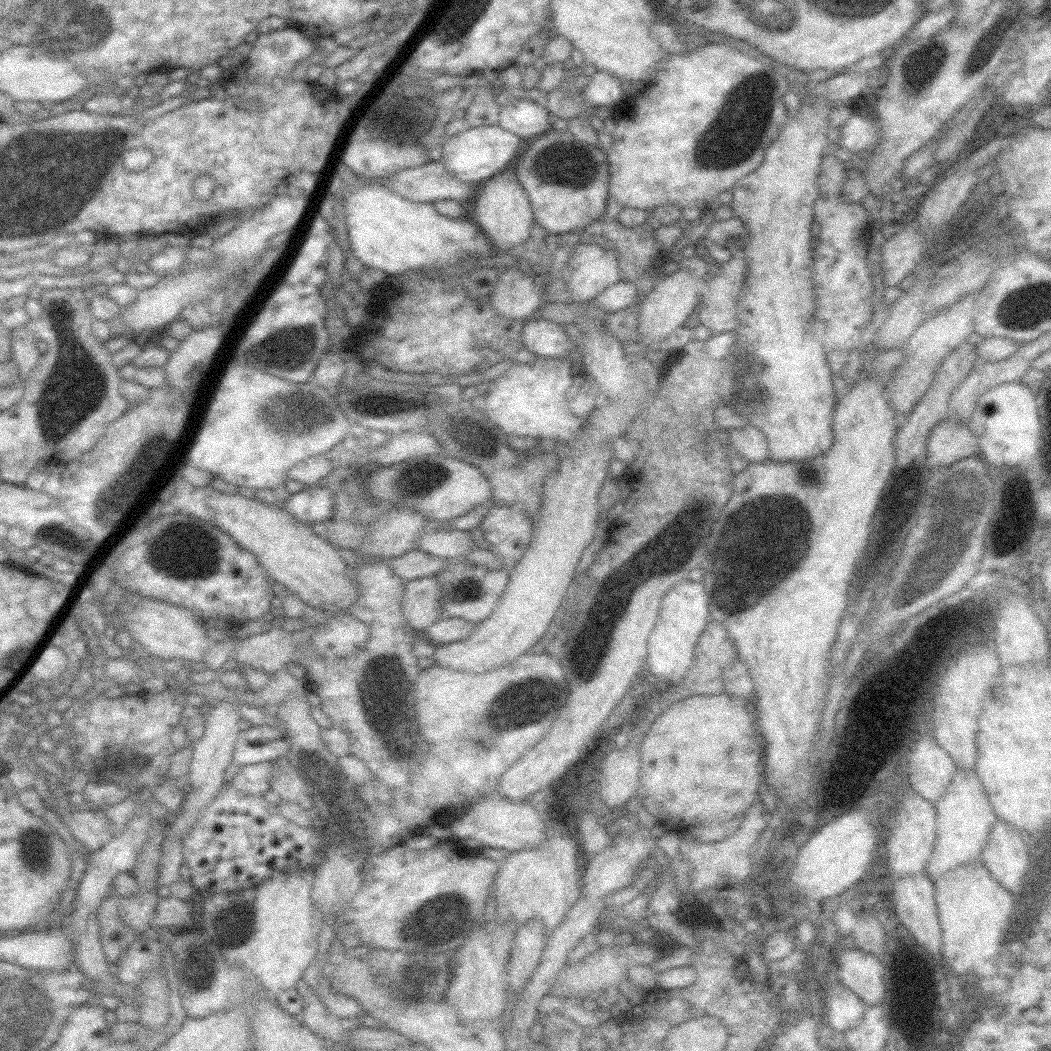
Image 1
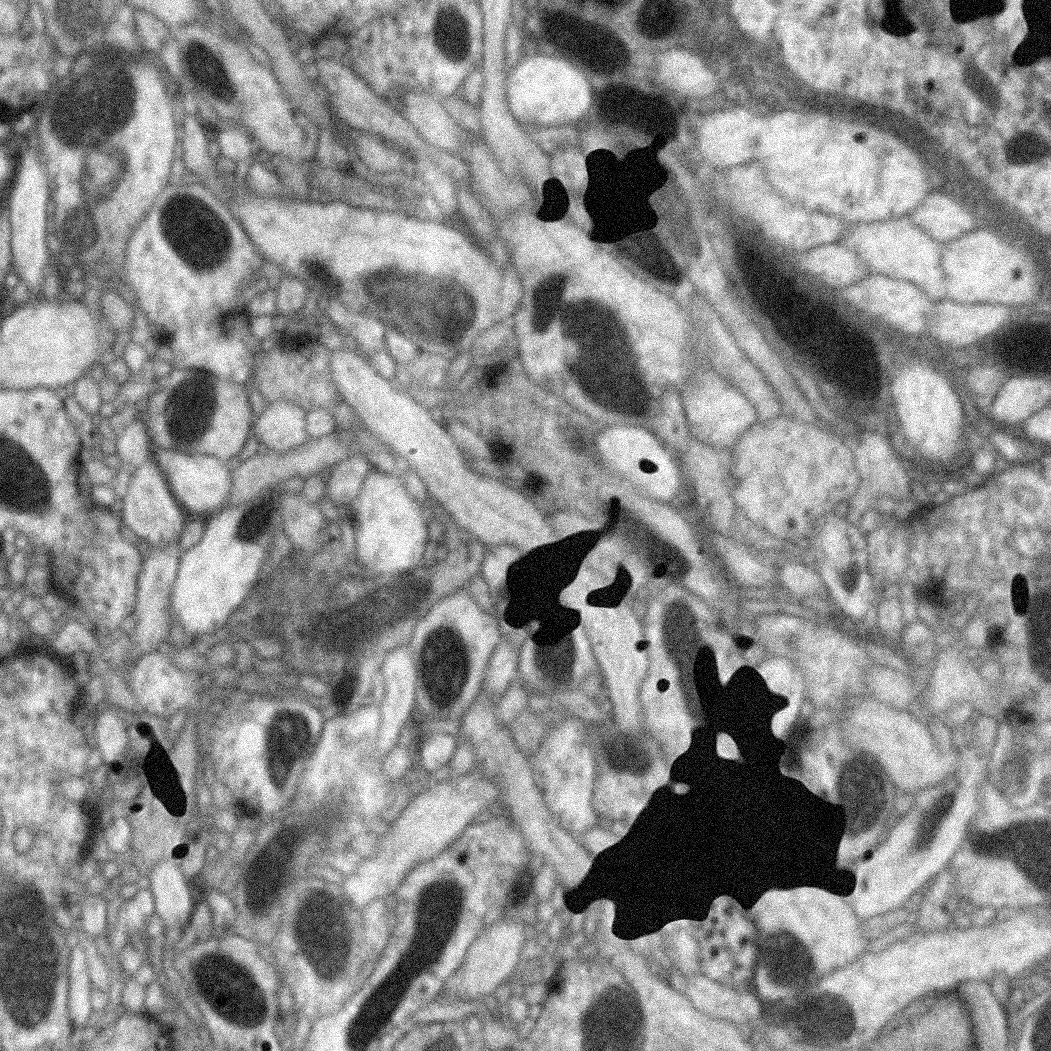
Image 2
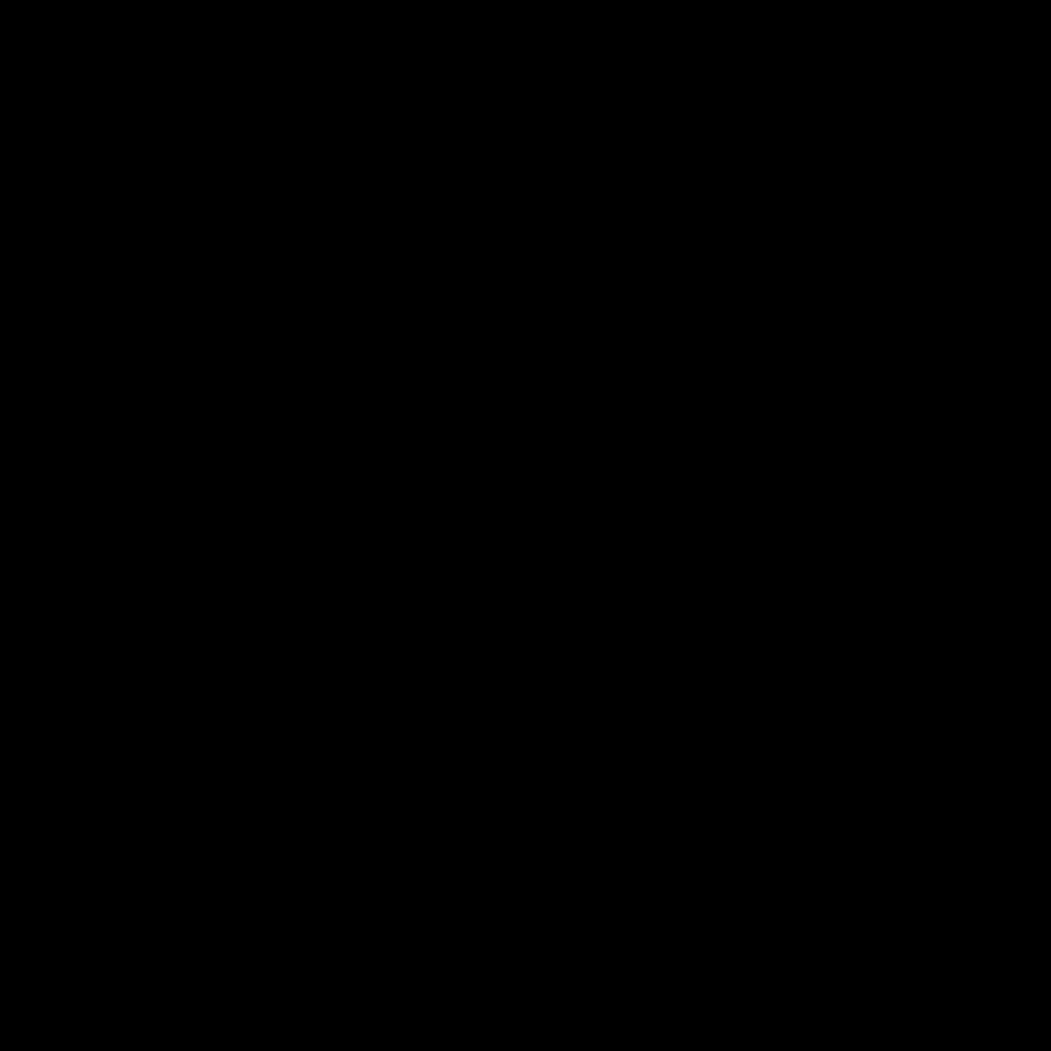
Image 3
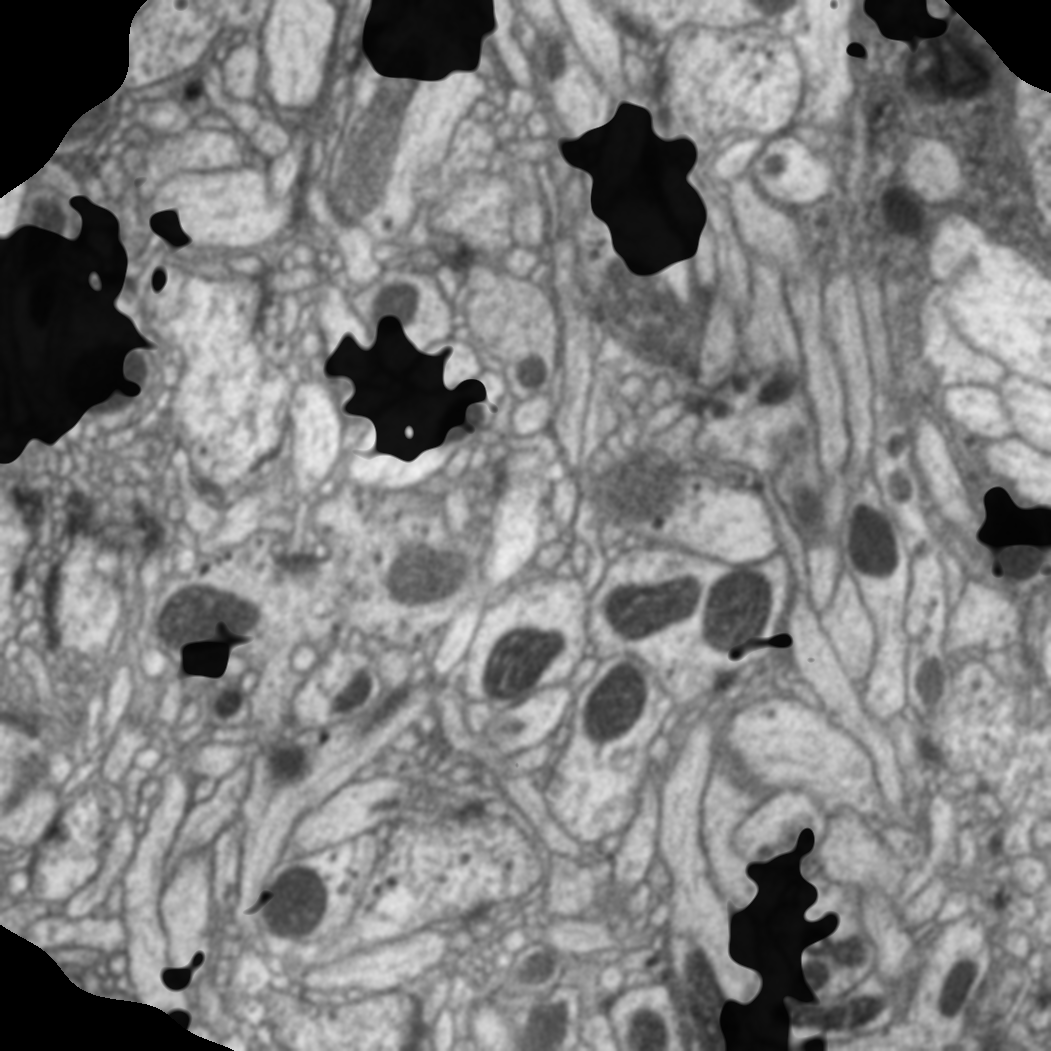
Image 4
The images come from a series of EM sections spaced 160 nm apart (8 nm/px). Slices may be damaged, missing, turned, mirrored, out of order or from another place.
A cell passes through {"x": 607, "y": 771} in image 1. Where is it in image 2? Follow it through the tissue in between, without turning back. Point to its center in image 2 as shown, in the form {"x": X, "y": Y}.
{"x": 802, "y": 580}

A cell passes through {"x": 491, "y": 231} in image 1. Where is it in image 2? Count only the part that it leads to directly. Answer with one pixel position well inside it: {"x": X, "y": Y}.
{"x": 201, "y": 483}

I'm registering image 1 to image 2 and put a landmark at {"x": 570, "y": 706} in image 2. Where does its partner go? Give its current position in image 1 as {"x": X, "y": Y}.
{"x": 410, "y": 617}

